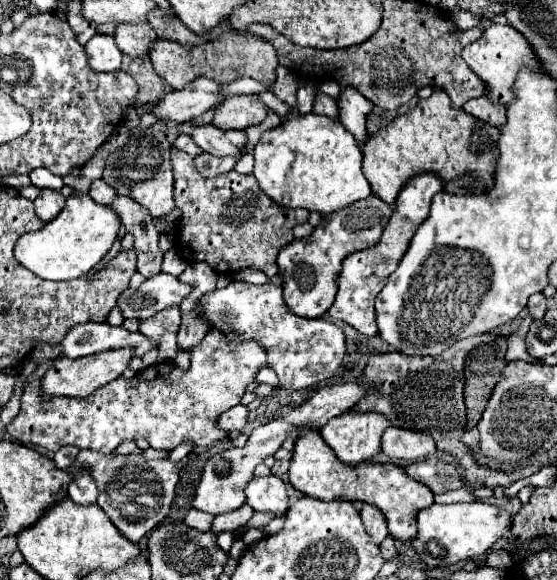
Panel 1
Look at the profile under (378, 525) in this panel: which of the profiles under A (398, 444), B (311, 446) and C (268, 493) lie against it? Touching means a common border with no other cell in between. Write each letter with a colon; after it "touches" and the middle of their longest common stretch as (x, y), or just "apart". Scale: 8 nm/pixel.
A: apart
B: touches (381, 513)
C: apart

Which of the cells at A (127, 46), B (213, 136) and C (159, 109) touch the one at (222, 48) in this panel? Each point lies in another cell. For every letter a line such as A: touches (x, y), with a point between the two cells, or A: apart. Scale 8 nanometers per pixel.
A: touches (151, 46)
B: apart
C: touches (194, 79)

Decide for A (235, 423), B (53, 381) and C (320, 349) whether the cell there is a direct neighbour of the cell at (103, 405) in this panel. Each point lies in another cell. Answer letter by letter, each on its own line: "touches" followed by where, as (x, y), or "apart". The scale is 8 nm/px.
A: touches (220, 415)
B: touches (74, 397)
C: touches (242, 340)

